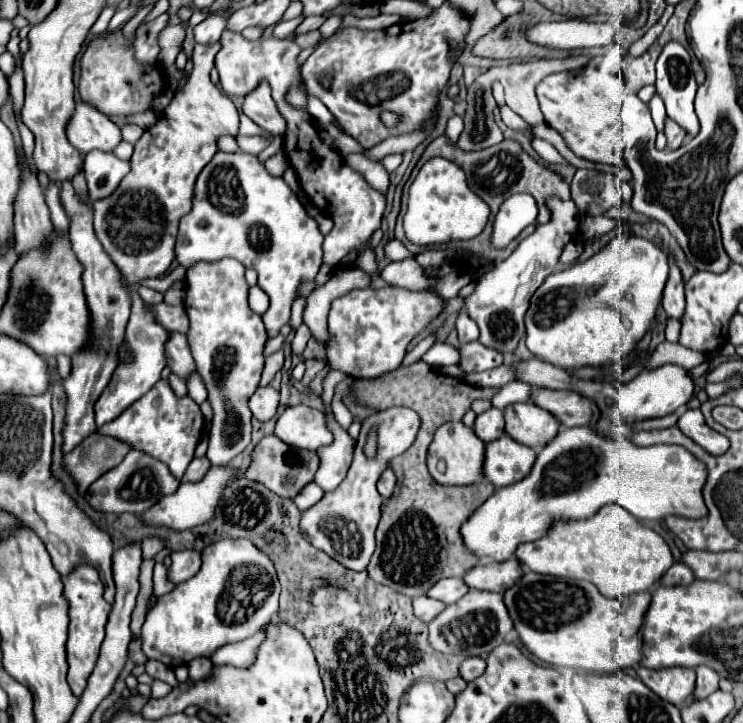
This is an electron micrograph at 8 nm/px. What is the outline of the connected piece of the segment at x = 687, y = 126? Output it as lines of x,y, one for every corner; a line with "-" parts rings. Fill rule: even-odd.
675,41
667,43
657,59
657,93
663,97
665,101
665,107
667,107
667,115
677,121
689,135
697,135
699,133
699,119
697,119
697,113
695,113
695,107
693,107
693,99
695,99
695,93
697,93
697,83
695,83
695,77
693,77
693,71
691,71
691,59
689,59
689,53

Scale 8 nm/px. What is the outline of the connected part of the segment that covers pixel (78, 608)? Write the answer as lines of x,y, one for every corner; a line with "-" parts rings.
79,565
79,567
71,569
71,573
61,577
61,581
63,581
63,597
69,603
69,639
67,639
69,671
67,671
67,683
73,691
73,695
79,697
83,693
83,689
87,687
87,679
91,675
91,669
97,663
99,647
101,647
103,637
105,637
105,623
107,623
111,605
103,599
103,583
99,579
99,573
89,565

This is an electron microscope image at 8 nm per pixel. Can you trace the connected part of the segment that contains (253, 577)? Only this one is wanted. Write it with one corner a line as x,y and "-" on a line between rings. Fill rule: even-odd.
221,539
217,543
211,543
203,549
203,565
199,573
179,583
171,593
159,597
155,607
147,613
147,619
141,629
143,651
149,659
157,659
167,667
187,665
195,657
211,657
211,653
221,645
243,641
253,633
261,631
267,621
277,615
279,593
281,585
277,581
277,573
271,559
263,551
259,551
259,547
255,547
251,541

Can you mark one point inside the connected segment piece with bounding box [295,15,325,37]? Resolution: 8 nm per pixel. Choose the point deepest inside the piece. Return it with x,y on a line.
310,23

